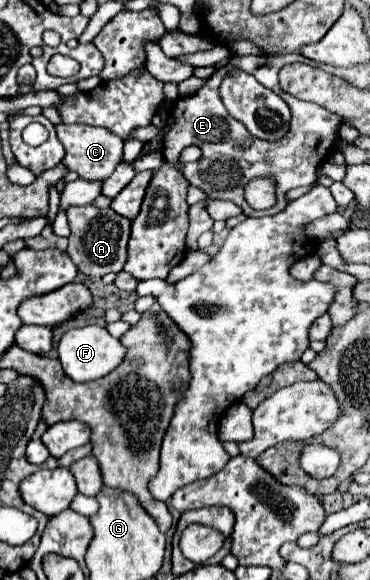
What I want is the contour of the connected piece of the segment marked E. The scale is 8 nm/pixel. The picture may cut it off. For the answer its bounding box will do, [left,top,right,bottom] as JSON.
[164,52,342,216]

